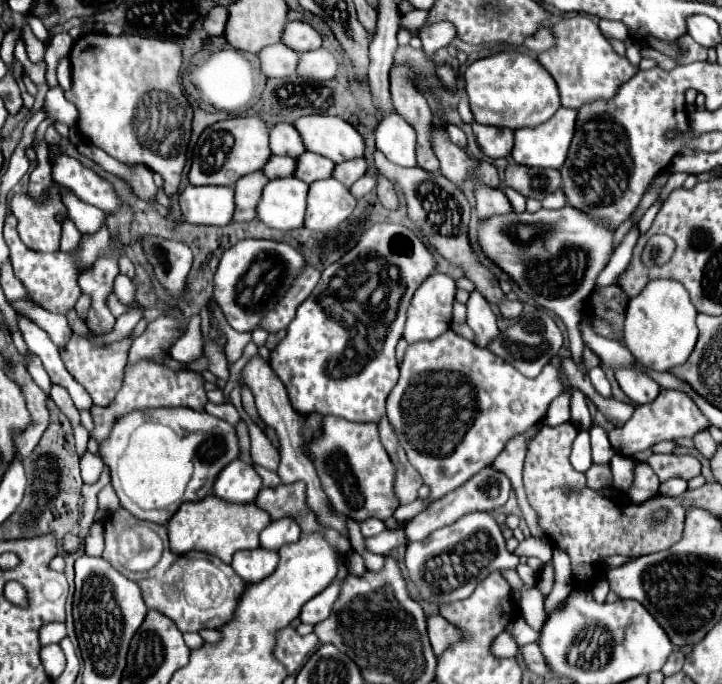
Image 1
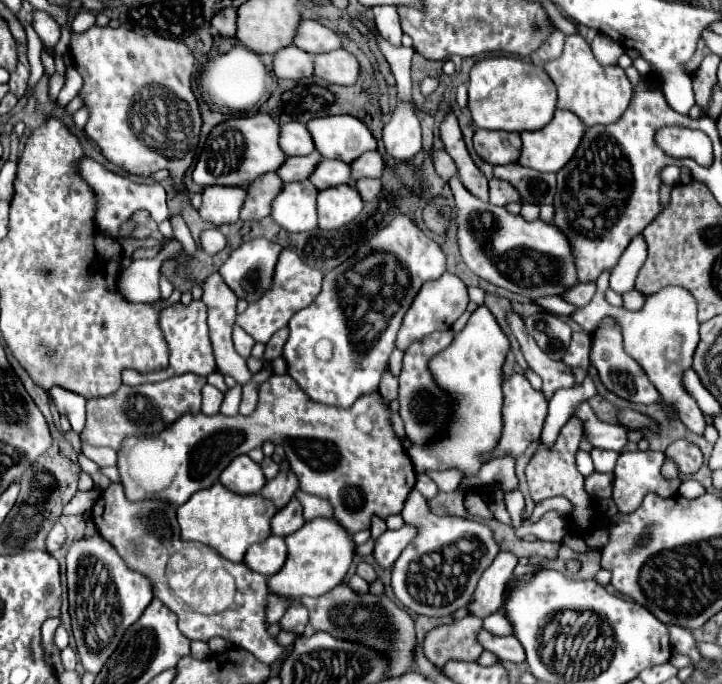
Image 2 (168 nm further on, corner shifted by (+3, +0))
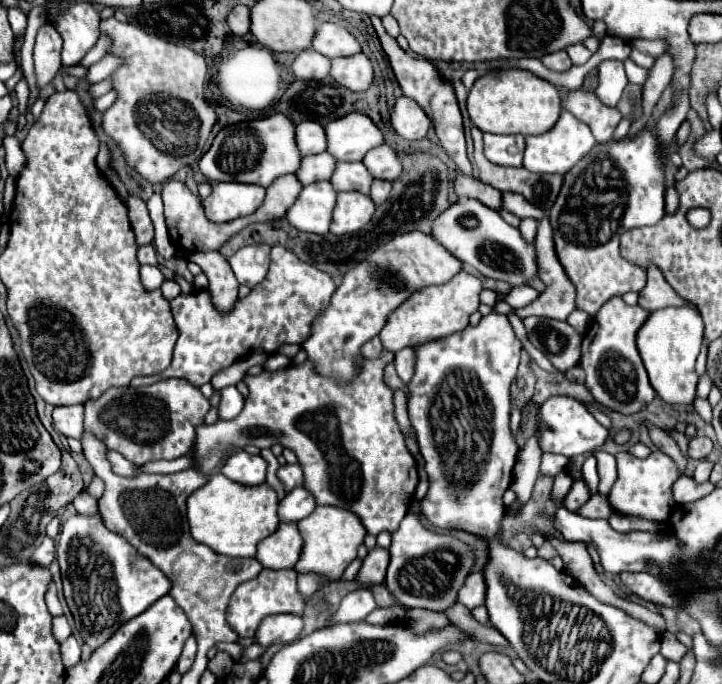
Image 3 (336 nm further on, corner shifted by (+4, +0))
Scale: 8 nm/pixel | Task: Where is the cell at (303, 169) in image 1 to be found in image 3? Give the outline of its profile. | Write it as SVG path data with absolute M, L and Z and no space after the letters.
M338 163L330 183L334 185L334 191L358 191L358 193L368 193L370 183L372 183L370 171L362 163Z

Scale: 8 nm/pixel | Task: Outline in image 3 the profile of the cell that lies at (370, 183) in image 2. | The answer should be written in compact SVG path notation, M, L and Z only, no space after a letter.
M374 179L374 185L370 187L370 193L368 193L368 195L370 195L370 199L372 199L376 205L380 205L380 203L386 201L390 189L392 189L392 183L390 183L390 181Z

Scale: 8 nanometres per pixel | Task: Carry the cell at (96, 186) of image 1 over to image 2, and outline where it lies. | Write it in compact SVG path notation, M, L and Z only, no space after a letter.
M85 157L81 163L79 163L79 173L81 177L93 187L95 191L95 197L99 199L99 209L97 209L97 225L99 229L109 235L109 237L117 237L119 235L119 227L123 221L127 221L135 211L139 209L145 209L151 213L151 217L161 223L165 219L171 219L171 213L167 209L167 203L165 203L165 189L159 185L159 183L153 183L153 185L139 185L139 183L133 183L129 177L123 177L123 175L117 175L109 169L105 169L101 163L97 163L95 159L89 159Z

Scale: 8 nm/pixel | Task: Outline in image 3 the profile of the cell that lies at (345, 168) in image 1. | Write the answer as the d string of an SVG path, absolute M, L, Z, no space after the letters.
M382 143L380 147L370 149L370 153L366 153L362 163L366 165L366 169L370 169L372 177L376 177L376 179L394 181L400 175L400 171L402 171L394 149L388 147L386 143Z

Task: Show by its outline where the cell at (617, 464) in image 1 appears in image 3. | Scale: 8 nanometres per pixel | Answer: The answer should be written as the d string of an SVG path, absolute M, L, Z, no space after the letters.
M652 451L646 459L638 459L630 453L618 453L618 479L608 495L612 509L622 515L638 515L650 521L664 521L668 519L670 511L674 509L672 499L672 485L680 479L678 467L674 465L672 457L666 457L662 451Z

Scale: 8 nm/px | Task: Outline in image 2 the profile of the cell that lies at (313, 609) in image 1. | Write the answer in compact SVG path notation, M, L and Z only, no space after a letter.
M293 603L291 609L287 609L283 619L279 621L279 625L283 631L291 631L291 633L301 635L307 625L307 609L301 603Z

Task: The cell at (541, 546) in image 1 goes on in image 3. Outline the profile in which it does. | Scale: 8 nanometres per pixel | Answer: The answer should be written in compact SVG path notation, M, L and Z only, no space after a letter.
M474 571L466 577L466 583L458 593L458 601L468 609L476 609L486 603L486 581L482 579L482 571Z

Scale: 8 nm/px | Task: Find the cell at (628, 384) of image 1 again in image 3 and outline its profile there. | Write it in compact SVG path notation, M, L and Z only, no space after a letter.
M612 297L594 315L582 341L580 367L586 371L586 385L590 393L600 405L624 415L640 411L656 397L634 343L634 335L648 315L650 313L642 307L630 307L620 297Z

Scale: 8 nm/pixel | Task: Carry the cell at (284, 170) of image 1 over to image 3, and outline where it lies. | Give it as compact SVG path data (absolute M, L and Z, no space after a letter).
M318 153L318 155L302 157L302 165L300 165L296 177L298 177L298 181L302 181L302 185L330 179L334 165L336 165L336 159L330 153Z

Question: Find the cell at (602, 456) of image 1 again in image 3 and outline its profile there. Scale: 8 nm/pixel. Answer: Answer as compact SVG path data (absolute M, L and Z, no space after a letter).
M596 451L594 457L598 461L598 475L600 475L598 493L602 491L600 495L608 495L616 481L616 459L614 459L614 455L610 455L606 451Z

